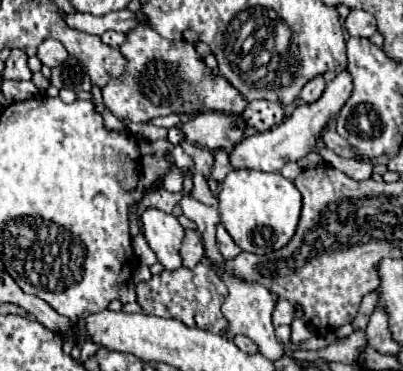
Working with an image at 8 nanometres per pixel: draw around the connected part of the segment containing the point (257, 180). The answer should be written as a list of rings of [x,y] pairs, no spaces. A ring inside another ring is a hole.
[[[252,169],[230,171],[220,185],[218,199],[220,221],[230,237],[242,251],[258,255],[278,251],[292,239],[302,209],[302,195],[290,179],[282,177],[280,173],[264,173]]]

